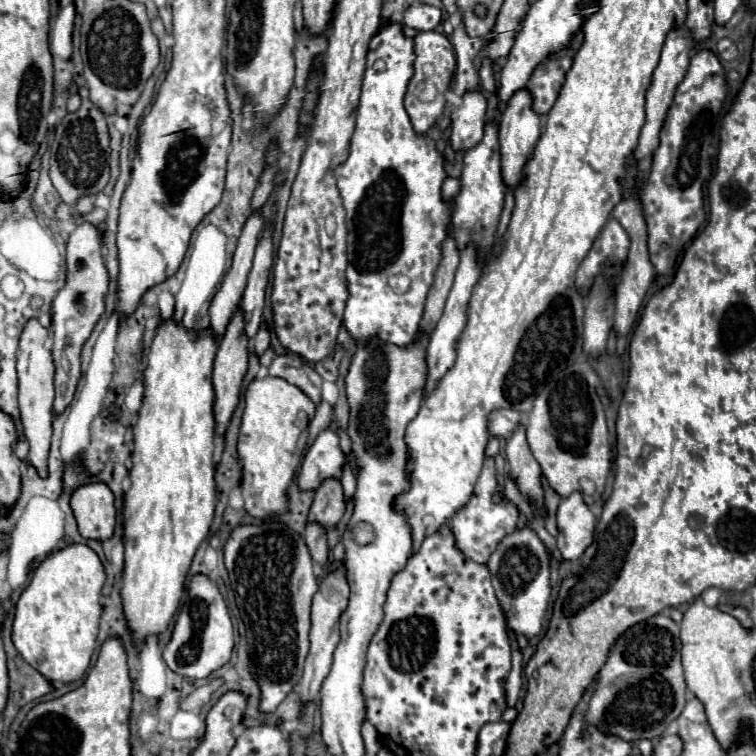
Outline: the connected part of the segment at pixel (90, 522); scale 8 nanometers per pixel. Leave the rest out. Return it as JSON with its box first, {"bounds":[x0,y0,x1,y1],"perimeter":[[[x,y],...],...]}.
{"bounds":[71,483,117,541],"perimeter":[[[105,483],[81,485],[71,495],[71,509],[75,513],[79,533],[85,539],[105,541],[113,535],[117,511],[113,505],[113,493]]]}

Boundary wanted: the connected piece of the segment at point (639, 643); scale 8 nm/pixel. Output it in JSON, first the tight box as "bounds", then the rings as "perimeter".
{"bounds":[583,613,685,743],"perimeter":[[[659,613],[633,625],[613,643],[593,683],[593,695],[583,715],[583,725],[593,725],[601,733],[629,743],[639,739],[653,741],[665,733],[683,707],[685,677],[681,667],[679,625],[671,617]]]}

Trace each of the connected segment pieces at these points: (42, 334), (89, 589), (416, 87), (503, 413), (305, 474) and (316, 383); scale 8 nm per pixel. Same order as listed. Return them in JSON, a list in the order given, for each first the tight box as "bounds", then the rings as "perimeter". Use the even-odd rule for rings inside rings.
[{"bounds":[17,319,53,479],"perimeter":[[[31,319],[19,341],[19,357],[17,357],[17,375],[19,375],[19,413],[23,425],[23,439],[29,445],[29,453],[25,461],[37,469],[37,475],[45,479],[47,473],[47,455],[51,441],[51,423],[53,423],[53,357],[51,357],[51,331],[43,327],[37,319]]]},{"bounds":[13,545,103,683],"perimeter":[[[67,545],[49,553],[33,571],[31,583],[15,605],[13,643],[45,679],[73,683],[85,675],[97,641],[103,583],[103,563],[87,545]]]},{"bounds":[405,31,455,133],"perimeter":[[[421,31],[413,37],[413,41],[417,59],[415,59],[415,75],[409,81],[409,89],[405,95],[405,109],[411,117],[413,129],[417,133],[425,133],[445,109],[445,91],[449,89],[455,73],[455,53],[449,39],[439,31]]]},{"bounds":[489,409,521,437],"perimeter":[[[497,409],[489,415],[489,433],[497,437],[509,437],[521,423],[521,413],[513,409]]]},{"bounds":[297,429,345,489],"perimeter":[[[331,429],[321,431],[303,459],[301,473],[297,477],[299,489],[317,489],[325,479],[341,479],[345,461],[337,433]]]},{"bounds":[269,355,323,405],"perimeter":[[[279,355],[273,359],[271,367],[269,367],[269,375],[273,377],[281,377],[287,383],[293,383],[295,387],[299,387],[315,405],[319,405],[321,401],[321,383],[323,379],[315,373],[315,369],[311,365],[307,365],[305,361],[293,357],[293,355]]]}]

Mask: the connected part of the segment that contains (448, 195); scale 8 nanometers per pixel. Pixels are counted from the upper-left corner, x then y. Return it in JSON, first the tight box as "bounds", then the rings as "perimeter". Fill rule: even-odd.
{"bounds":[443,177,459,199],"perimeter":[[[453,177],[445,179],[445,183],[443,183],[443,199],[453,199],[453,197],[457,197],[457,193],[459,193],[459,179],[453,179]]]}

